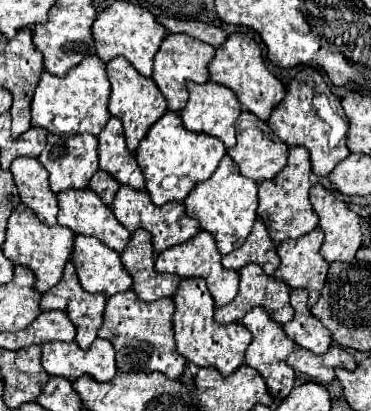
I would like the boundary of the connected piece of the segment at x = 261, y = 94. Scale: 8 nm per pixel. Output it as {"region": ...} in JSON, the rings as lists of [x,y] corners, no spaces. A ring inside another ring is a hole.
{"region":[[[231,34],[221,48],[217,48],[215,58],[209,62],[209,80],[221,86],[227,86],[235,92],[239,104],[253,112],[259,120],[267,122],[273,108],[283,100],[285,88],[283,84],[265,68],[261,46],[247,34]]]}

